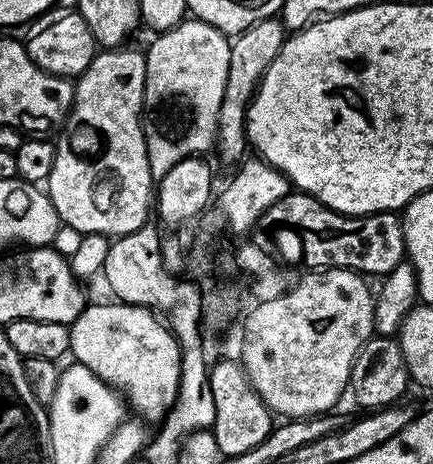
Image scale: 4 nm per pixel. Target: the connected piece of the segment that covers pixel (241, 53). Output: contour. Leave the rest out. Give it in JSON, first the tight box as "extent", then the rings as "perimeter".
{"extent":[214,17,286,164],"perimeter":[[[273,17],[250,25],[250,29],[246,29],[231,40],[230,69],[226,77],[222,105],[218,109],[218,129],[214,148],[215,154],[220,154],[220,159],[224,163],[239,164],[249,150],[248,104],[252,102],[252,97],[260,85],[260,78],[266,73],[270,61],[278,57],[285,38],[286,28],[283,18]]]}

